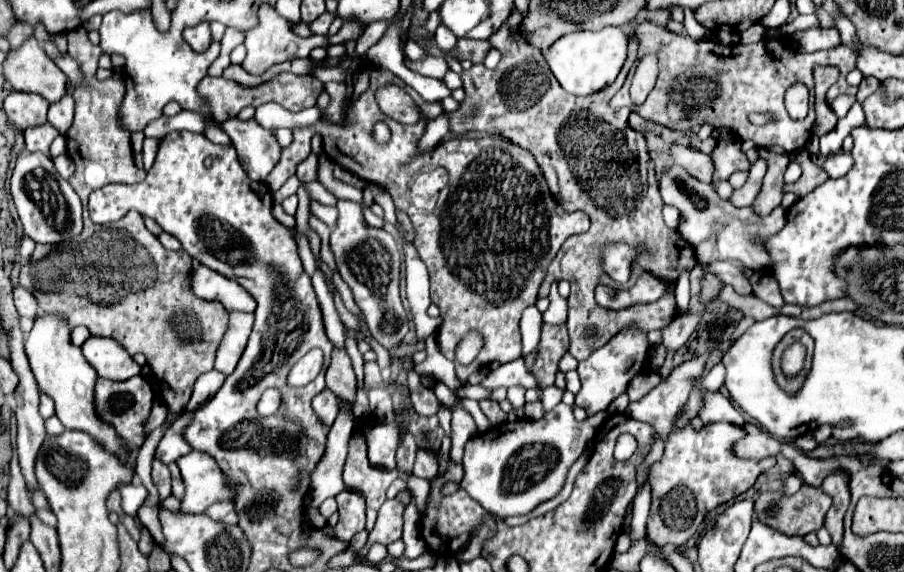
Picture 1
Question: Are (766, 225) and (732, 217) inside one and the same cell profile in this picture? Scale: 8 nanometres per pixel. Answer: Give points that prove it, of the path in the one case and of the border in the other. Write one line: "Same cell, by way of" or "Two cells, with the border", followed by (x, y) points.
Same cell, by way of (744, 227)

